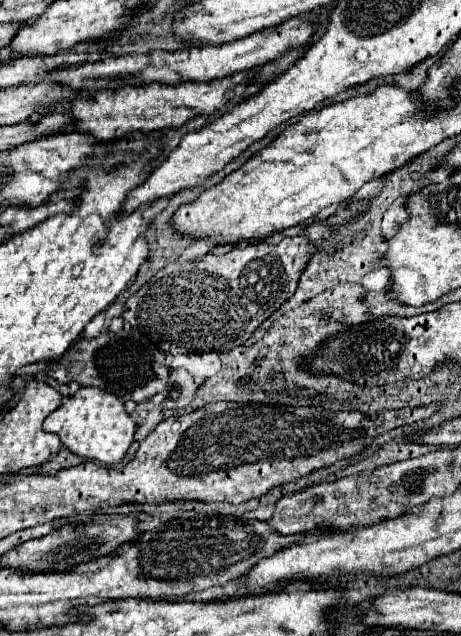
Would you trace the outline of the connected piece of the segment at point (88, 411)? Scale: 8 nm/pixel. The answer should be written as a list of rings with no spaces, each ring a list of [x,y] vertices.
[[[80,387],[72,397],[68,397],[56,411],[52,411],[44,419],[44,431],[56,433],[62,445],[68,447],[74,455],[114,465],[120,463],[130,449],[136,423],[124,411],[124,403],[112,393],[96,387]]]

